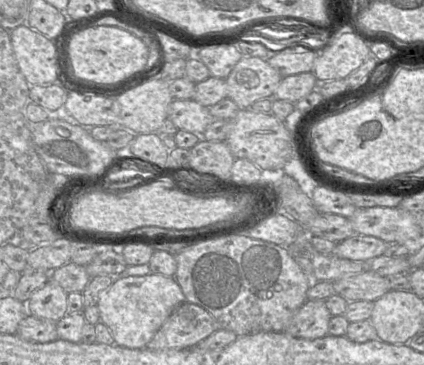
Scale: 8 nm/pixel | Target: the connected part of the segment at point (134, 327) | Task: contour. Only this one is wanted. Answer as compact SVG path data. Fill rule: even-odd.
M149 273L115 277L109 288L101 294L97 307L100 321L108 327L116 345L142 349L147 347L173 310L185 301L183 291L174 277Z

